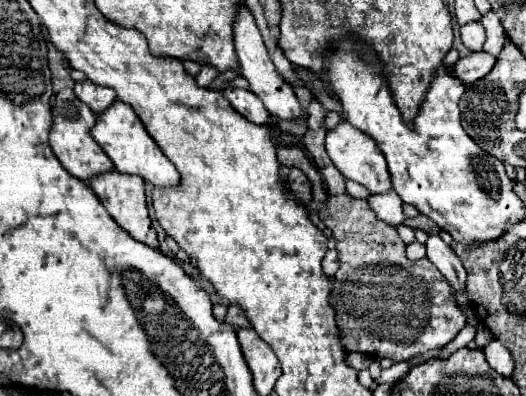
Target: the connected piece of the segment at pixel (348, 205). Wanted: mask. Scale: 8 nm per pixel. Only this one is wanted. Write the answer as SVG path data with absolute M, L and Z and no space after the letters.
M312 100L308 114L310 114L308 132L302 138L304 148L306 148L308 156L314 160L316 168L320 170L320 174L324 176L324 182L328 186L328 202L320 210L320 218L326 224L326 228L332 230L334 238L338 240L336 250L340 256L340 268L334 276L330 302L338 314L342 344L350 352L362 352L374 360L392 358L394 362L410 360L418 354L444 348L466 326L466 312L458 306L456 296L450 288L450 282L440 274L440 270L428 258L422 258L416 262L408 260L406 246L400 240L394 226L388 226L386 222L376 220L374 212L368 208L366 200L356 200L356 198L348 196L348 192L344 188L344 176L334 168L334 164L330 162L330 158L324 150L324 134L326 134L324 110L316 100Z

